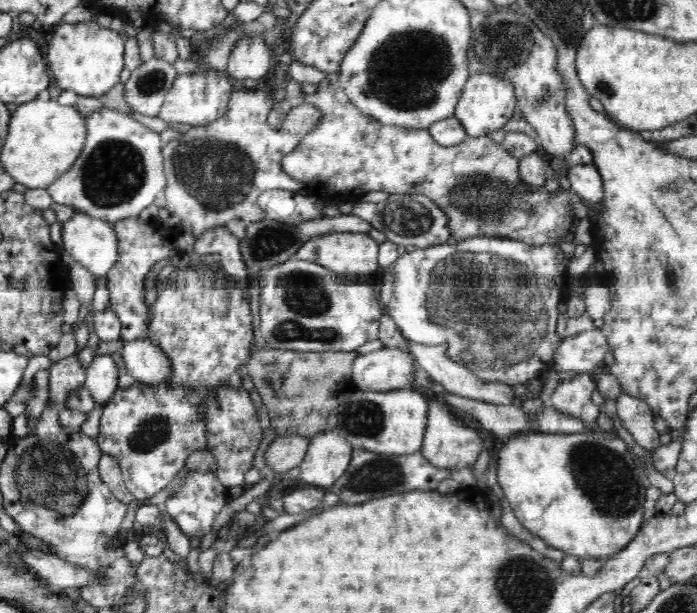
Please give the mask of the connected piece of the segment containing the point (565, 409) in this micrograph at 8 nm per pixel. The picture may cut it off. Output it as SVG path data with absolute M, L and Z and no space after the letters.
M578 373L571 380L561 380L550 396L554 409L584 421L584 425L595 429L596 419L604 413L603 406L592 403L592 392L597 384L590 373Z

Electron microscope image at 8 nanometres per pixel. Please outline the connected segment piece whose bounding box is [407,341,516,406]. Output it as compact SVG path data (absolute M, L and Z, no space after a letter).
M407 342L407 350L413 354L413 358L418 361L418 364L428 373L432 380L442 384L446 392L498 406L512 405L512 399L516 398L512 387L507 383L488 382L479 379L474 371L454 362L454 360L450 359L450 355L446 355L446 347L444 345L430 346Z

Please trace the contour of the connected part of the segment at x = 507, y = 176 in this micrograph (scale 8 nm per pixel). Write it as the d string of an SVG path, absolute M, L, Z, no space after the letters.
M328 79L317 84L313 94L302 92L298 96L286 96L280 101L273 99L273 109L268 113L267 122L275 129L285 128L287 114L300 105L315 106L323 114L316 126L302 137L298 146L281 160L283 171L304 183L303 195L316 197L324 204L340 200L356 204L368 192L383 191L392 198L396 198L396 194L420 192L444 211L448 217L450 235L458 242L466 239L474 241L486 236L513 239L525 242L528 246L557 246L558 242L570 236L575 217L570 194L563 189L555 194L545 190L545 186L531 191L531 187L520 177L519 160L506 152L502 143L494 142L488 135L466 137L464 142L460 141L454 146L442 146L426 129L382 124L365 115L350 102L338 81Z

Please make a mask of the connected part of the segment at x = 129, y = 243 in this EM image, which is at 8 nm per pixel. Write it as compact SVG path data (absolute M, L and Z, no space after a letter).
M138 217L124 218L122 222L114 223L112 226L118 238L118 260L106 275L106 288L110 291L110 305L107 308L113 310L120 319L120 323L122 324L121 339L124 342L130 342L144 338L146 330L150 326L149 308L144 304L144 290L150 283L147 277L149 271L157 262L174 257L180 252L174 244L174 241L169 236L162 234L163 230L150 226L150 223L147 224Z

